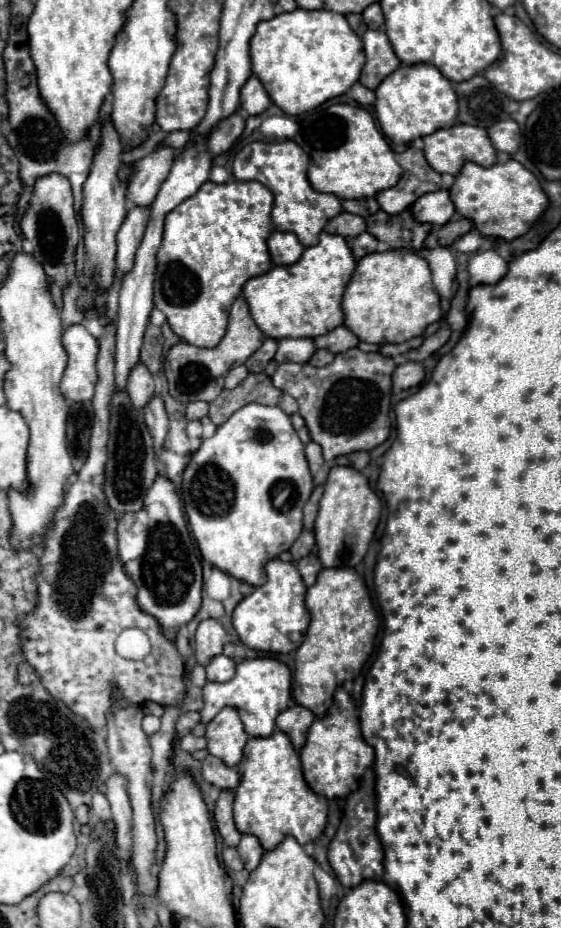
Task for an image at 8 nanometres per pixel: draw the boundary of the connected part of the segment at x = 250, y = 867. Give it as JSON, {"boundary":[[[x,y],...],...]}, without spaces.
{"boundary":[[[243,835],[241,837],[241,843],[237,847],[243,863],[245,863],[245,869],[251,873],[255,871],[255,867],[259,867],[263,855],[265,855],[265,849],[259,845],[257,837],[255,835]]]}

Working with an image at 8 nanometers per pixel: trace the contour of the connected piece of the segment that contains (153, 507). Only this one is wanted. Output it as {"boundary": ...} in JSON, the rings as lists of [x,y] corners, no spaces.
{"boundary":[[[159,475],[151,485],[141,511],[125,513],[119,519],[117,539],[119,557],[137,585],[137,601],[141,609],[155,615],[165,635],[175,639],[179,627],[191,621],[201,607],[203,575],[175,485],[165,475]]]}

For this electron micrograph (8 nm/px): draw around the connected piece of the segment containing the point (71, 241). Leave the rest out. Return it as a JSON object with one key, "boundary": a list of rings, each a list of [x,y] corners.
{"boundary":[[[51,173],[35,181],[29,207],[21,217],[21,233],[33,245],[33,255],[43,263],[45,273],[51,279],[63,277],[65,283],[69,283],[75,277],[75,247],[81,235],[73,209],[73,193],[67,177]]]}

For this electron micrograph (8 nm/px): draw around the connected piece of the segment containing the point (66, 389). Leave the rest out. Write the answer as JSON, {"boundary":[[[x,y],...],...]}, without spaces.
{"boundary":[[[71,325],[63,333],[63,347],[69,355],[67,369],[61,379],[61,393],[71,401],[89,401],[93,399],[95,383],[97,383],[97,339],[83,327]]]}

